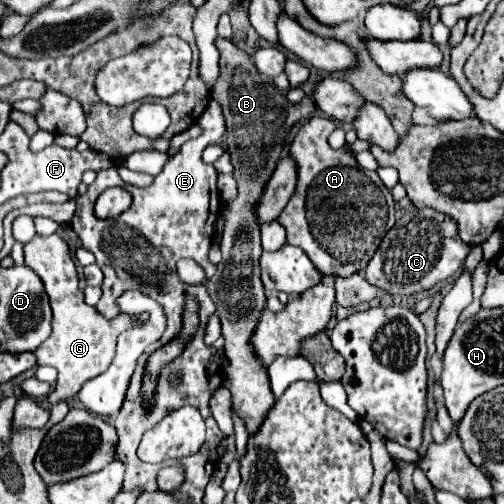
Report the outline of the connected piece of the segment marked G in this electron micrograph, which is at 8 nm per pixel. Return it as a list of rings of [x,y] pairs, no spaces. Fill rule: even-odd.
[[[36,234],[26,246],[24,246],[24,254],[26,254],[26,266],[30,266],[42,280],[44,290],[50,298],[50,306],[54,312],[54,320],[52,320],[52,334],[36,348],[36,358],[38,364],[42,366],[54,366],[58,370],[58,382],[56,388],[52,392],[50,402],[68,402],[70,398],[74,398],[82,384],[90,378],[96,378],[98,374],[102,374],[110,362],[114,360],[116,354],[116,338],[132,326],[132,320],[128,314],[122,313],[112,320],[108,320],[92,306],[88,306],[84,302],[84,294],[78,288],[78,274],[76,274],[76,266],[70,258],[70,250],[68,244],[58,236],[58,234],[50,234],[50,236],[40,236]]]

